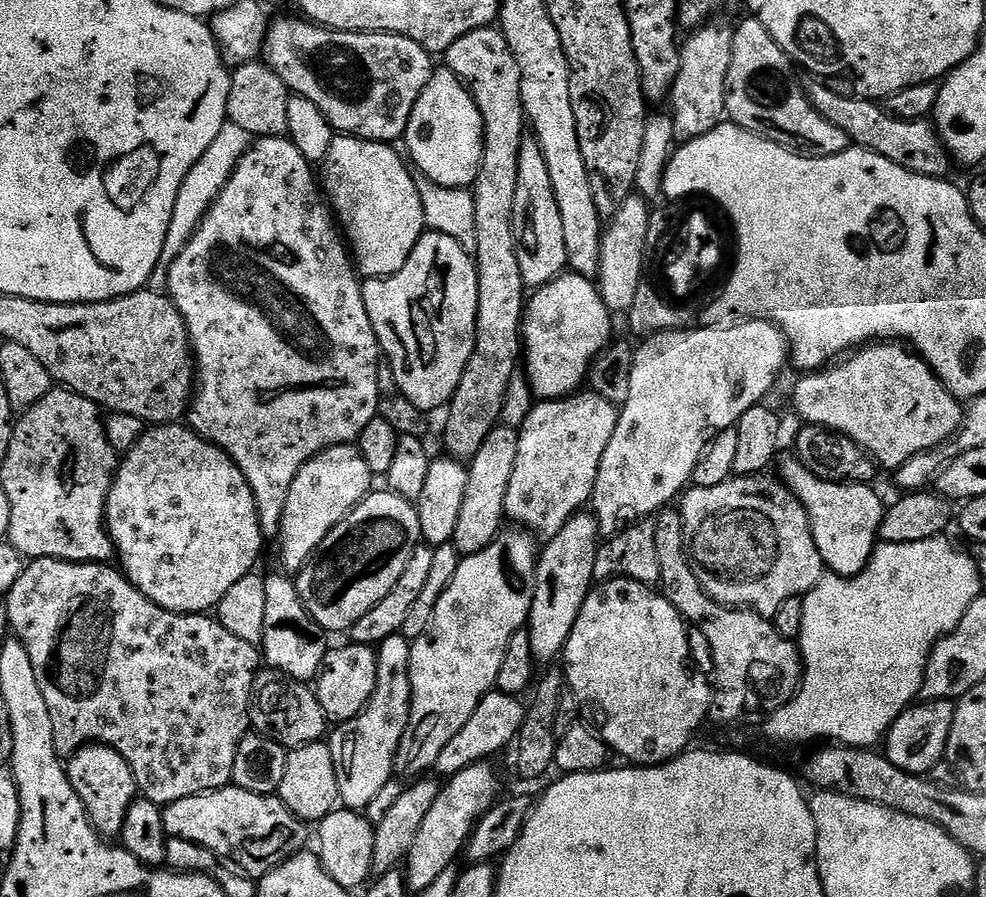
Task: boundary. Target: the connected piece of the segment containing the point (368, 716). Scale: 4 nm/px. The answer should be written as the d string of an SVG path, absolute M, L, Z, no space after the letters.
M402 635L386 638L386 642L378 645L378 682L370 702L353 720L336 724L327 737L326 743L334 758L334 774L338 774L339 803L345 809L367 810L382 786L394 779L394 758L408 725L412 705L411 649L411 643Z

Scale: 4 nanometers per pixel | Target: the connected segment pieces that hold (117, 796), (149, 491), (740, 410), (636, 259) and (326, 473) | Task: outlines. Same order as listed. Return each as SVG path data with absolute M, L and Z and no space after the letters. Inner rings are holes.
M85 744L67 757L66 767L70 786L74 786L74 794L82 798L82 806L97 832L105 838L119 837L122 822L126 822L126 810L130 810L138 796L136 779L126 758L105 744Z
M183 423L162 424L152 426L145 431L143 438L128 452L123 453L116 469L116 476L108 491L108 501L104 507L104 518L108 525L108 535L112 537L115 559L128 581L140 591L143 596L150 598L158 606L168 612L182 612L185 614L208 614L215 610L226 598L226 594L242 578L246 578L253 571L256 559L260 556L260 547L266 543L266 537L260 531L260 519L256 509L256 499L238 466L221 448L203 440L191 428Z
M745 319L743 322L736 322L731 326L721 326L719 328L689 326L679 331L663 331L659 334L649 335L643 343L645 344L637 352L635 350L632 356L630 394L619 409L616 425L614 426L614 438L610 438L610 446L606 446L606 454L602 454L602 466L598 470L598 478L592 491L590 508L595 515L599 535L604 538L617 536L623 528L635 524L637 520L651 517L653 514L667 509L671 505L668 503L672 499L675 501L689 487L694 466L698 466L698 458L703 454L707 444L722 430L735 428L737 422L742 418L742 414L746 414L746 410L750 410L754 405L765 399L764 395L775 386L776 379L779 378L780 371L784 368L784 360L786 364L788 356L787 341L784 339L779 327L769 323L768 320Z
M629 194L618 210L607 221L600 237L600 298L613 314L627 313L635 294L646 276L646 234L650 213L649 203L638 194ZM645 260L645 268L644 268Z
M339 444L322 450L314 458L310 458L310 462L302 466L302 470L298 470L290 486L290 494L286 494L286 508L282 514L278 537L280 560L284 563L285 573L299 573L309 556L315 552L316 545L322 542L322 538L326 538L326 534L330 534L330 530L334 530L334 526L338 526L338 522L342 522L342 518L346 518L346 514L350 514L350 510L354 510L354 506L358 506L365 496L373 491L372 483L374 483L374 477L370 466L366 466L366 458L362 458L359 447L352 444Z

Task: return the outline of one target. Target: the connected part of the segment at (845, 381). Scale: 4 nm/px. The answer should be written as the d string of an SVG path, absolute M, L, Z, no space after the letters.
M873 342L831 366L801 376L804 377L792 392L792 408L801 416L801 421L828 428L831 432L841 432L867 452L881 469L898 469L902 462L914 458L914 454L931 452L949 443L964 421L965 409L961 401L948 393L944 383L921 356L900 342Z

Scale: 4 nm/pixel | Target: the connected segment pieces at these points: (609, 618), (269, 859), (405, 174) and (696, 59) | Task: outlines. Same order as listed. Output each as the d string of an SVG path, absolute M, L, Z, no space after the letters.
M606 580L597 583L592 591L588 593L586 602L582 602L582 610L578 614L578 622L574 622L574 630L570 630L570 638L566 642L562 653L562 671L566 681L567 691L576 697L581 705L589 704L594 711L600 712L600 717L594 723L595 731L601 740L608 745L613 753L625 756L627 763L632 766L655 766L667 764L675 760L689 747L688 744L696 736L696 731L703 726L704 720L709 719L708 707L712 704L713 685L700 672L695 672L688 665L688 632L686 621L680 615L674 605L659 591L653 590L649 585L639 584L633 580Z
M235 786L219 788L213 792L203 792L190 798L182 798L182 802L163 805L164 825L170 838L186 838L186 842L194 842L206 850L210 850L221 860L235 866L239 871L253 877L265 876L291 856L305 851L307 840L310 840L310 828L305 821L298 819L280 800L279 795L263 796L250 794L250 790L242 790Z
M340 134L333 139L330 154L326 154L322 165L323 195L342 229L342 236L350 249L351 259L359 275L364 278L398 274L398 270L406 266L406 258L410 258L418 238L426 231L423 206L419 200L418 190L415 189L413 173L405 157L400 157L394 149L392 144L379 144L376 140L360 140L356 136Z
M709 22L693 31L680 49L680 65L670 95L672 131L677 141L702 138L720 127L726 113L726 82L730 70L733 29L724 24Z

